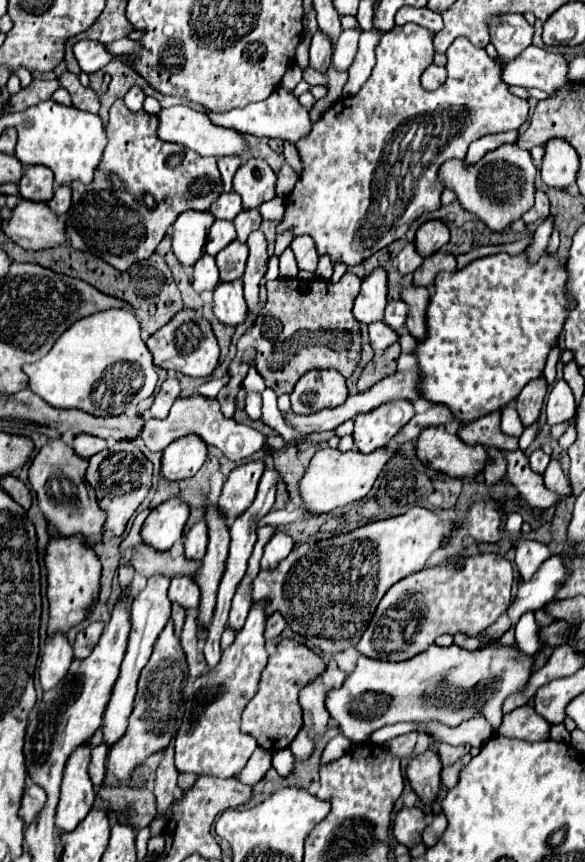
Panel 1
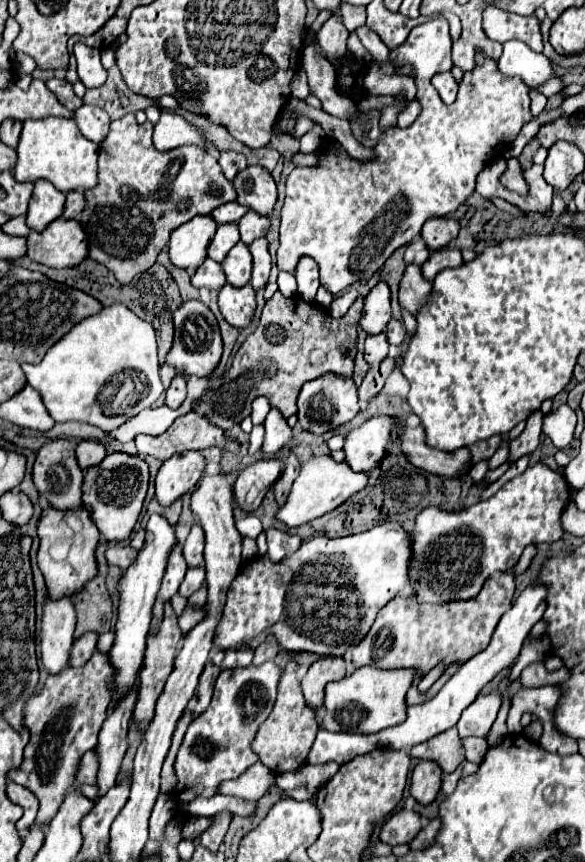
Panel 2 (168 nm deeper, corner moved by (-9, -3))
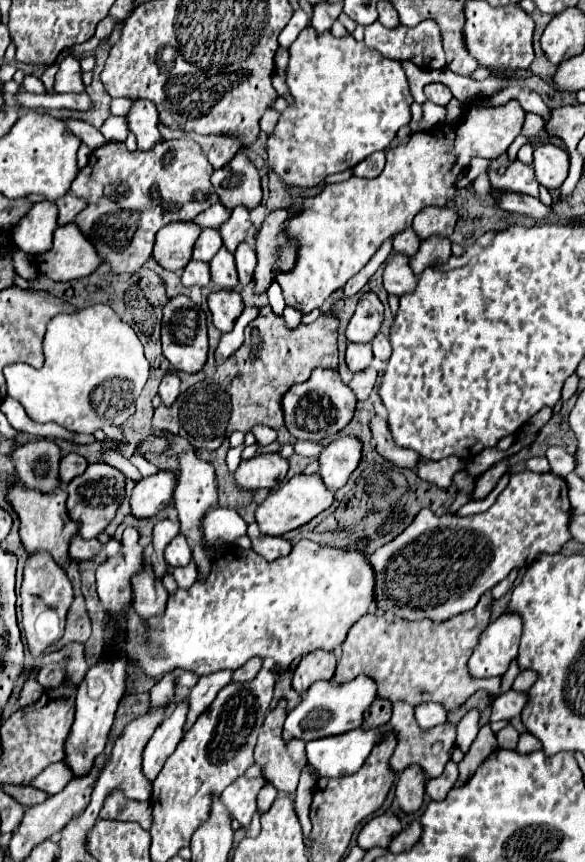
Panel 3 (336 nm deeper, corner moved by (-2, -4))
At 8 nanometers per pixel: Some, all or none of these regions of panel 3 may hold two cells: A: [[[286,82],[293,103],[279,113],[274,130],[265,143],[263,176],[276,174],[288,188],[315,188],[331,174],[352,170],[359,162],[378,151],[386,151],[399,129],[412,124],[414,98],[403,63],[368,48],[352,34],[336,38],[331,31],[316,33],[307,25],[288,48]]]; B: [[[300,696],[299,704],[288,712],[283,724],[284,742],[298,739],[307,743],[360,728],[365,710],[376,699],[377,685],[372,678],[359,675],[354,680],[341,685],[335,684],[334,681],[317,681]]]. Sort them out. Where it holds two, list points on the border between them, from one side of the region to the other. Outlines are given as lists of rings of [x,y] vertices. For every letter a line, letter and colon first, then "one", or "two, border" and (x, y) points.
A: one
B: one

